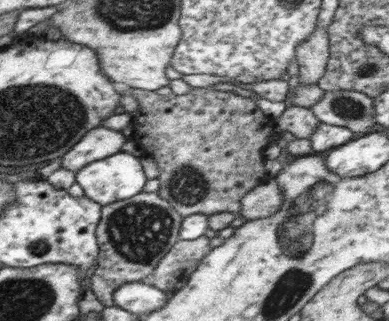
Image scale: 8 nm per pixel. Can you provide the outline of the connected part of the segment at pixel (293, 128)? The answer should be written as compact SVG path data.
M292 105L275 118L274 129L288 131L295 138L308 139L316 132L319 124L320 122L313 111L306 107Z

